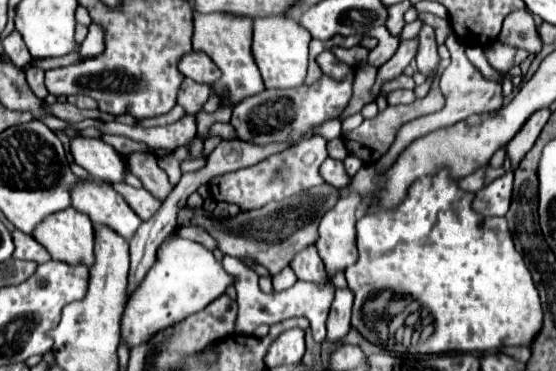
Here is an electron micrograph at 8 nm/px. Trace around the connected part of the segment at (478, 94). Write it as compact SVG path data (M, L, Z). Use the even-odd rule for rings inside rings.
M453 33L449 35L447 39L447 49L451 53L451 63L449 67L443 71L441 79L439 79L439 87L441 87L441 93L445 97L445 107L433 115L425 115L425 117L419 117L419 119L413 119L411 123L405 123L399 133L397 133L397 139L395 143L391 145L391 149L379 159L379 167L381 169L387 169L393 165L393 161L397 159L397 155L411 143L415 141L417 137L423 137L431 131L437 131L437 129L443 129L443 127L451 127L455 123L459 123L461 119L469 117L469 115L475 115L475 113L491 113L491 111L497 111L501 105L503 105L503 91L501 91L501 83L491 83L491 79L483 79L483 75L479 75L479 71L475 71L475 67L471 67L471 61L467 59L465 55L465 47L459 43L457 37L453 37Z

